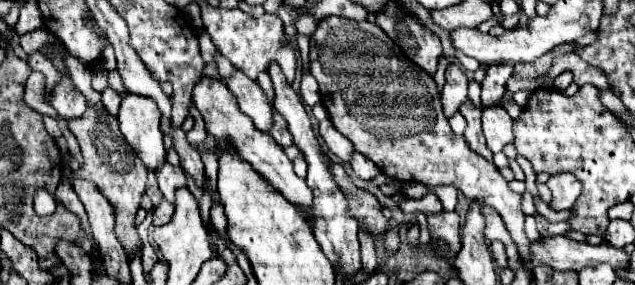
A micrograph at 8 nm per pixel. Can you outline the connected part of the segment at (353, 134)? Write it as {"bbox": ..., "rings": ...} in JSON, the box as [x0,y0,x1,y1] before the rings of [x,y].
{"bbox":[311,17,531,263],"rings":[[[325,17],[319,21],[317,31],[311,35],[311,75],[319,83],[321,103],[325,105],[335,129],[341,135],[345,135],[359,153],[369,157],[381,169],[381,173],[385,173],[391,179],[425,185],[455,183],[455,187],[461,189],[469,199],[479,199],[481,203],[491,205],[505,221],[505,227],[509,229],[513,241],[519,247],[519,255],[525,263],[529,263],[531,241],[523,231],[525,215],[521,211],[521,195],[509,189],[507,181],[501,177],[499,169],[493,163],[473,153],[463,137],[453,135],[447,117],[441,109],[441,97],[437,95],[435,79],[427,75],[423,69],[415,67],[407,57],[403,57],[403,67],[391,63],[395,61],[393,57],[401,57],[401,49],[397,49],[395,43],[375,23],[357,23],[345,17]]]}

